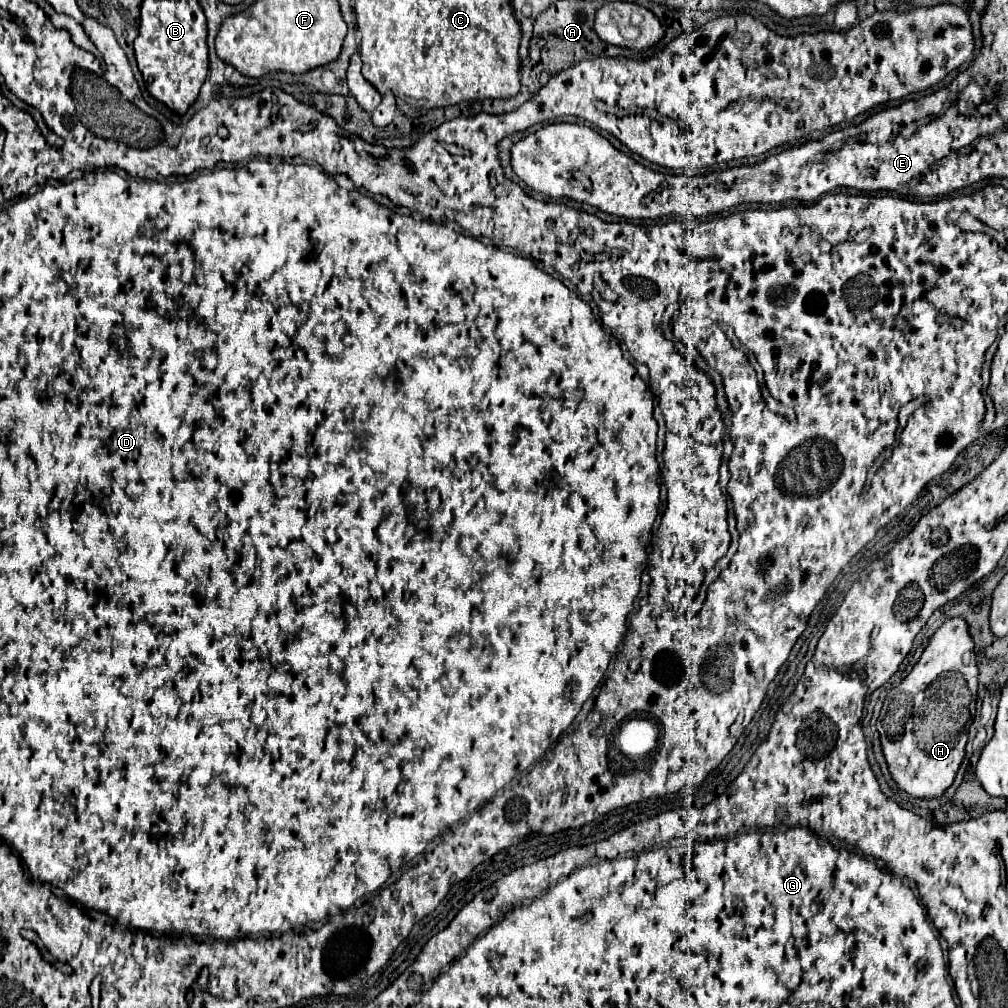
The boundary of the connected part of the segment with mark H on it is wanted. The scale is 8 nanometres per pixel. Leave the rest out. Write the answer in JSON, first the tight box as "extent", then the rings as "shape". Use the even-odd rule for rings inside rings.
{"extent":[877,616,977,798],"shape":[[[957,616],[933,634],[913,670],[883,700],[877,718],[881,748],[893,780],[907,794],[933,798],[951,786],[965,756],[971,708],[977,700],[977,676],[973,638],[967,622]]]}

